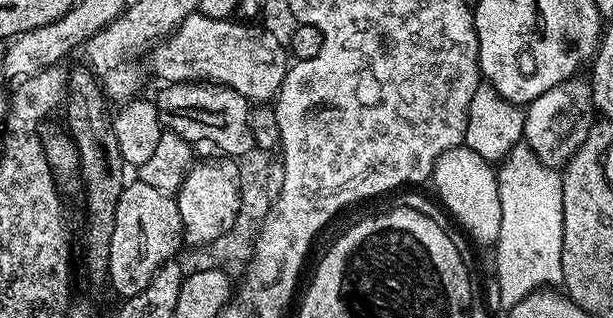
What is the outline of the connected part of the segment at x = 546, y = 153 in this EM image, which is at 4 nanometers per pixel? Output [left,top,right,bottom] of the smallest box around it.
[521,78,596,169]

